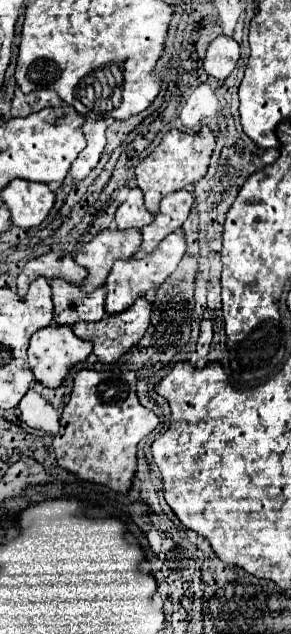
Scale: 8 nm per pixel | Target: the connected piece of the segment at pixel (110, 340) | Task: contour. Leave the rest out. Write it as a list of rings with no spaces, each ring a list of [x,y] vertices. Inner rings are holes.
[[[140,296],[124,312],[120,312],[120,314],[108,314],[108,316],[104,316],[98,322],[84,322],[84,320],[80,320],[80,322],[76,322],[72,326],[72,330],[74,330],[74,334],[78,338],[90,340],[94,344],[94,354],[98,356],[100,362],[112,364],[112,362],[116,362],[124,352],[128,352],[144,336],[144,332],[146,332],[146,328],[150,324],[150,314],[152,314],[152,304],[144,296]]]

